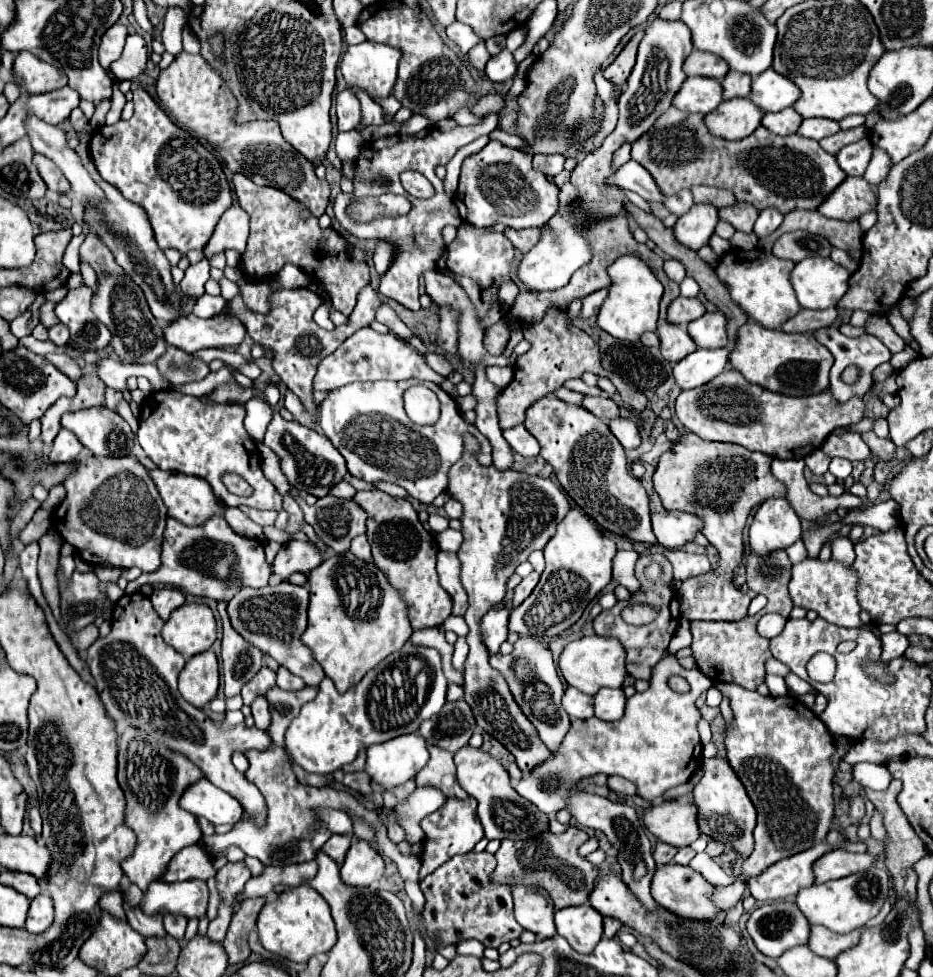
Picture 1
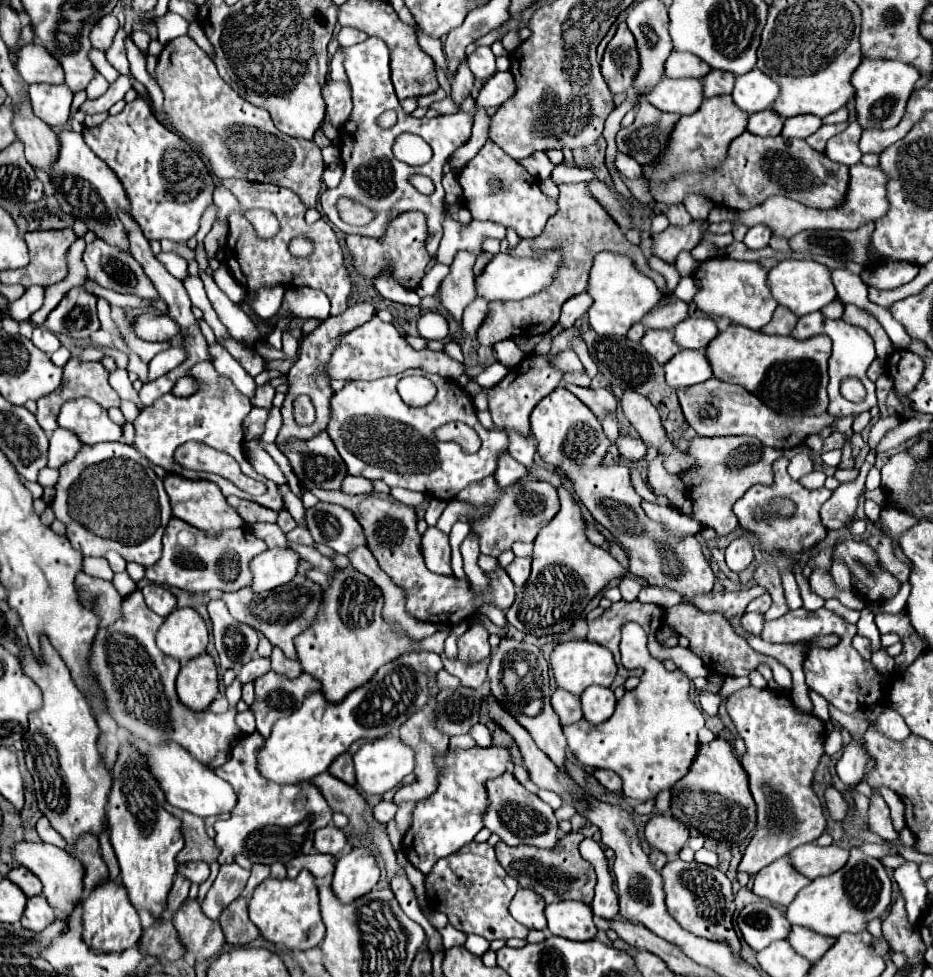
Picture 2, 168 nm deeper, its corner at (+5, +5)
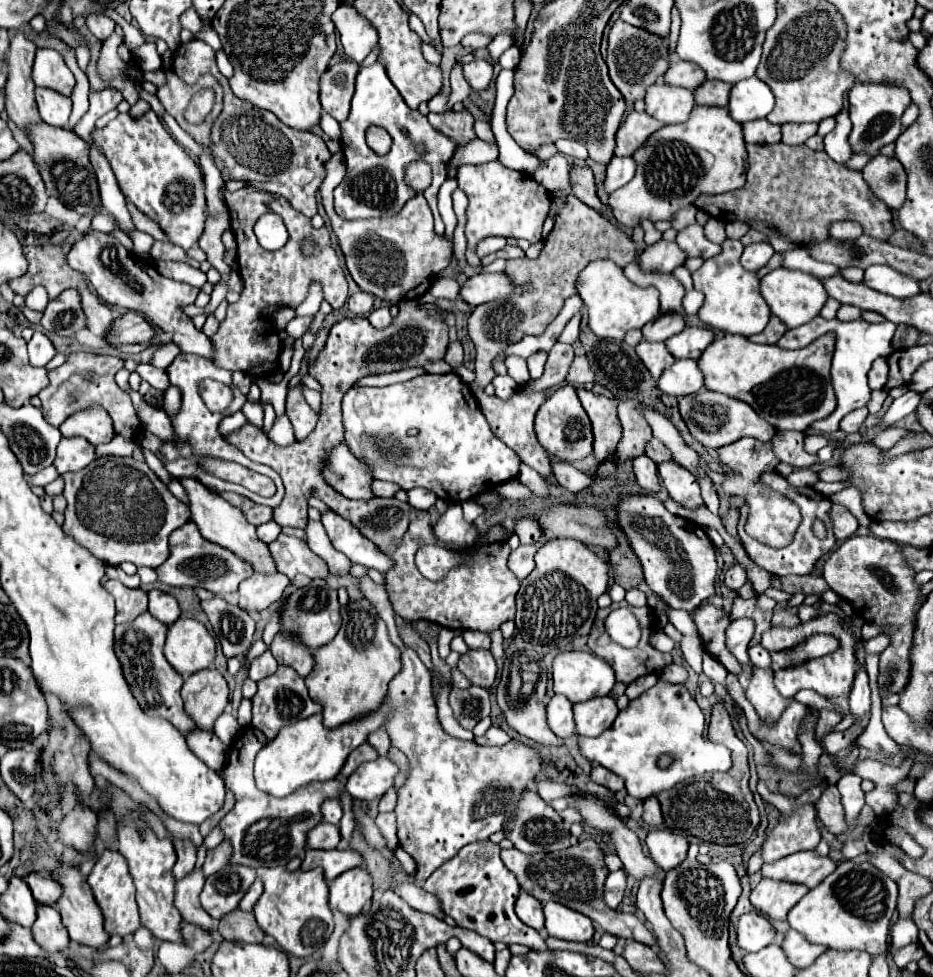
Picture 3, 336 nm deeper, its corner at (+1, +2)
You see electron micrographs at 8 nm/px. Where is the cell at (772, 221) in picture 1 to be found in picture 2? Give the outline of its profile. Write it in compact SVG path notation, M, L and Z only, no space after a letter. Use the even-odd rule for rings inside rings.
M756 225L752 227L746 237L744 237L744 245L752 251L758 251L758 249L764 249L768 247L768 241L770 241L770 229L764 227L764 225Z

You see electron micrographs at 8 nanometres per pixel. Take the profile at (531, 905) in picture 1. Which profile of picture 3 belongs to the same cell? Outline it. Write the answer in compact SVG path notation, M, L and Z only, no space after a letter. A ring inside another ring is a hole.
M524 890L520 892L520 896L518 896L518 900L516 900L516 914L518 914L518 918L520 918L524 924L528 924L530 928L534 928L534 930L542 930L542 928L544 928L542 904L540 904L534 896L526 894Z

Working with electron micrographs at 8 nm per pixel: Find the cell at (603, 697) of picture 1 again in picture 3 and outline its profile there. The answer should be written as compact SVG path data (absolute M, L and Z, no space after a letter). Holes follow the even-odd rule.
M602 696L574 704L576 732L582 736L600 736L608 730L618 716L618 708L612 696Z

